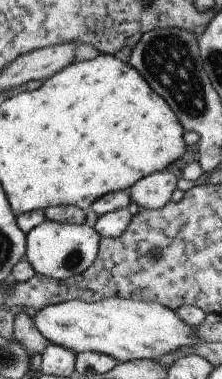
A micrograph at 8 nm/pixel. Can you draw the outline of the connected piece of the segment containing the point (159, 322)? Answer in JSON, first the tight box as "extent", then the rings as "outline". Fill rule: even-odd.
{"extent":[31,299,203,363],"outline":[[[121,299],[87,303],[69,300],[38,310],[31,318],[38,332],[48,343],[73,350],[75,354],[90,351],[111,356],[118,363],[133,360],[160,358],[176,352],[182,346],[190,348],[203,340],[197,335],[194,325],[185,323],[171,308],[156,301]]]}

